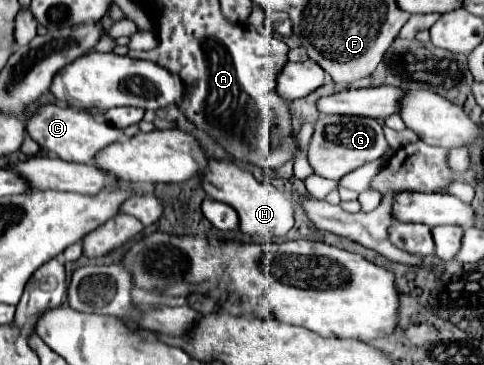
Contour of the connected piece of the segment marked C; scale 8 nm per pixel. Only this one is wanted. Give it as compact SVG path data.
M42 105L40 111L28 119L26 131L40 147L52 151L64 161L74 161L74 163L92 163L104 147L126 139L122 129L116 129L114 125L108 125L104 121L96 121L88 111L80 111L74 107L58 107L58 105Z

